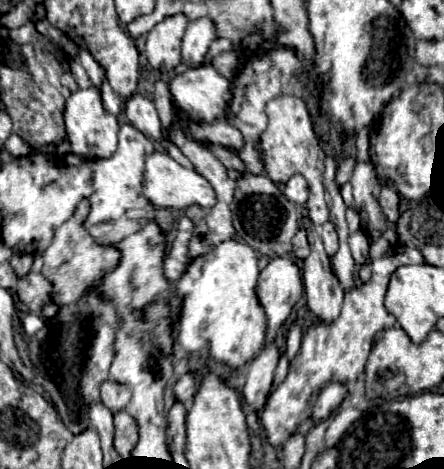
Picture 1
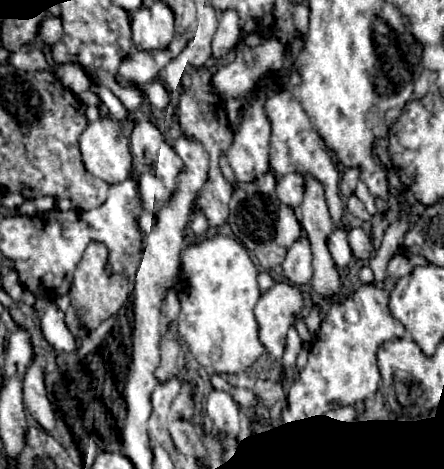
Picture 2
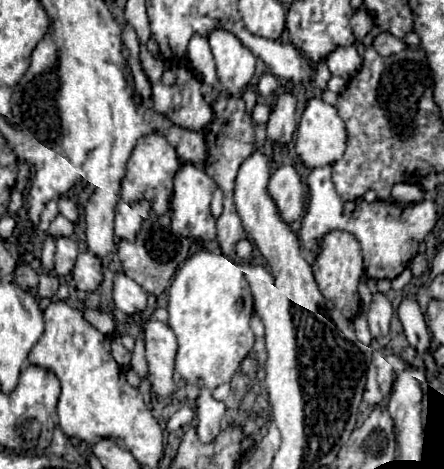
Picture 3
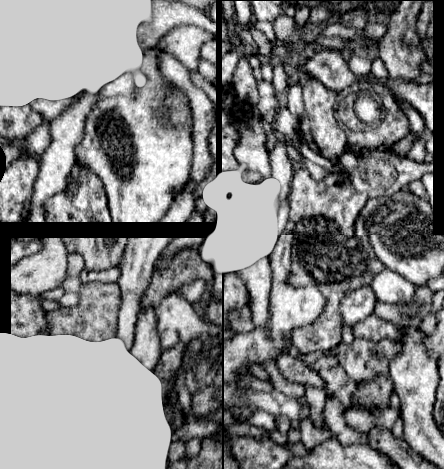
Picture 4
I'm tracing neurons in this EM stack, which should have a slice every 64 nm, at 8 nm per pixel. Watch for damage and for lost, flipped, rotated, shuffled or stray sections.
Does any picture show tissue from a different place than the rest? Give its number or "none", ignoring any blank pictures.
4

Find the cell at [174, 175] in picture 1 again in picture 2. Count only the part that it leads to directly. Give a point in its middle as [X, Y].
[165, 164]

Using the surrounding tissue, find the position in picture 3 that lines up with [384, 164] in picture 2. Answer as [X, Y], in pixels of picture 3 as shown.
[25, 185]

